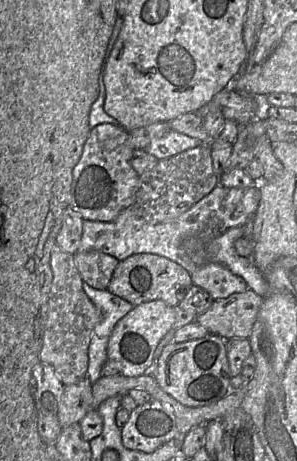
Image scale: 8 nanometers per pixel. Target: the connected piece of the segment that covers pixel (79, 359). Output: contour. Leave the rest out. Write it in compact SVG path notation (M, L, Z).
M55 244L52 249L51 267L53 281L48 299L47 322L40 361L53 366L61 382L68 386L87 377L92 333L102 321L103 315L83 289L84 281L74 255L63 251Z

